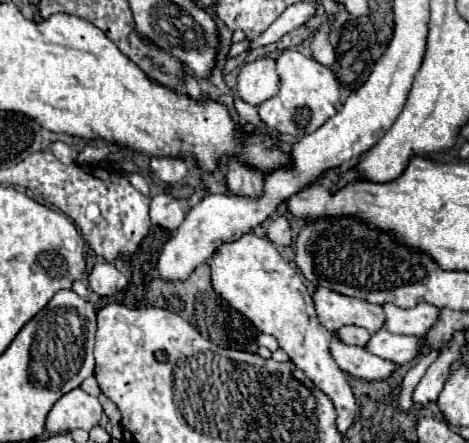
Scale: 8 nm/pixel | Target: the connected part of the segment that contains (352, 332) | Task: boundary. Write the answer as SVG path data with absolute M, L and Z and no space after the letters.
M344 325L338 329L338 337L348 343L348 345L360 345L364 347L370 337L368 337L368 331L364 327L356 327L356 325Z

